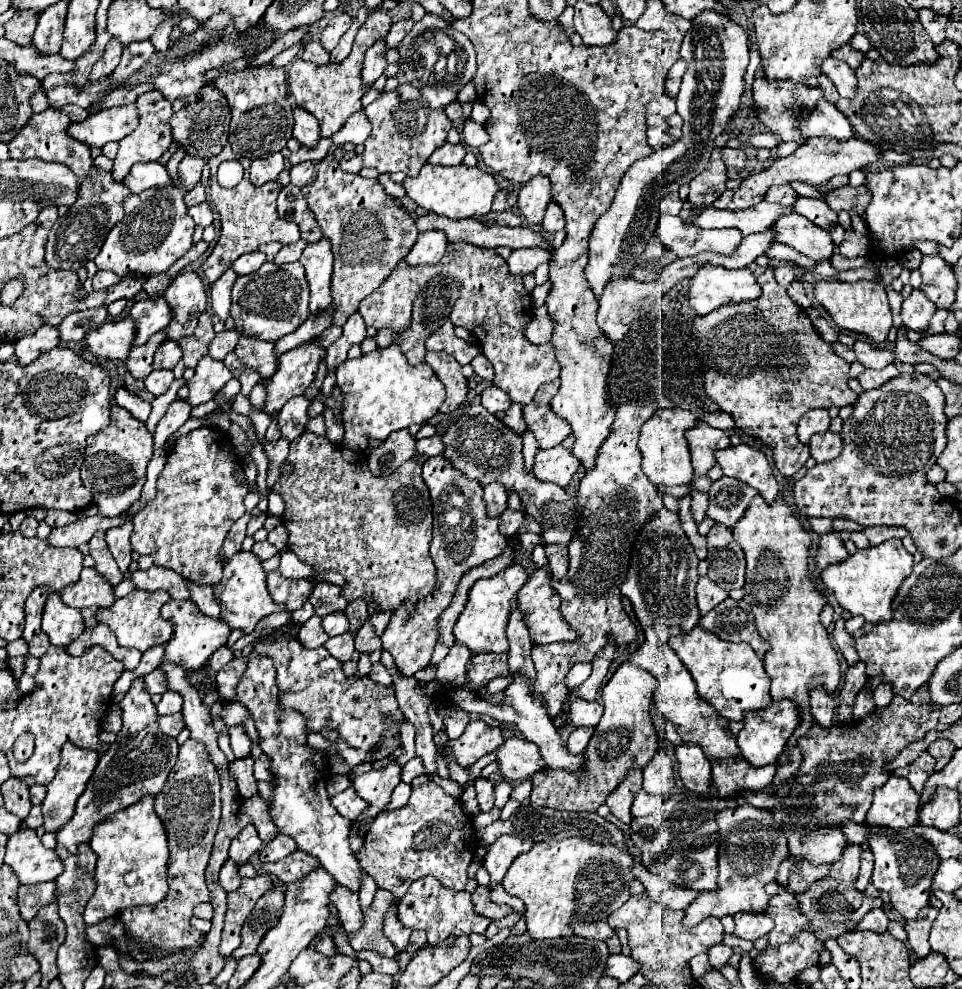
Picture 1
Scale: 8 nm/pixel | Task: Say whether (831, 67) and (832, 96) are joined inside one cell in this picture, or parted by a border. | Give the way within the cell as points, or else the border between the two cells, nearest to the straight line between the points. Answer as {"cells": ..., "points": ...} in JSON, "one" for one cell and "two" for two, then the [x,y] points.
{"cells":"two","points":[[820,73],[826,74],[832,80],[841,97]]}

